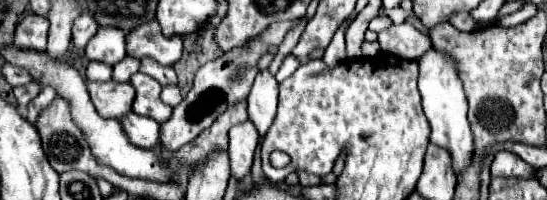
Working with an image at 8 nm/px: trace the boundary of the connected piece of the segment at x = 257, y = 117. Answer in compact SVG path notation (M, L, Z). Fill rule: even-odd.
M261 70L257 74L253 88L251 88L251 94L247 98L249 120L259 130L261 138L271 128L271 122L275 120L275 114L277 114L277 96L279 96L277 86L279 86L277 80L267 70Z

